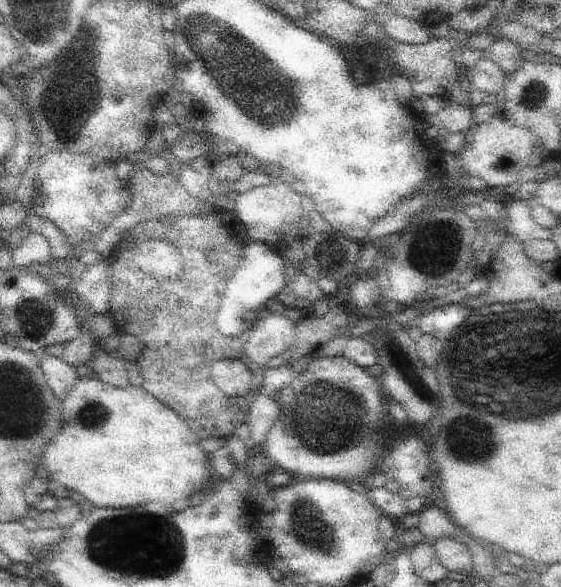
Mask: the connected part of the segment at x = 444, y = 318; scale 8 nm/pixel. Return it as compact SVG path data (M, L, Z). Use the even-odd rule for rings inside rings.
M442 305L424 313L418 321L420 329L438 341L446 341L454 329L458 329L468 317L472 309L466 305Z

